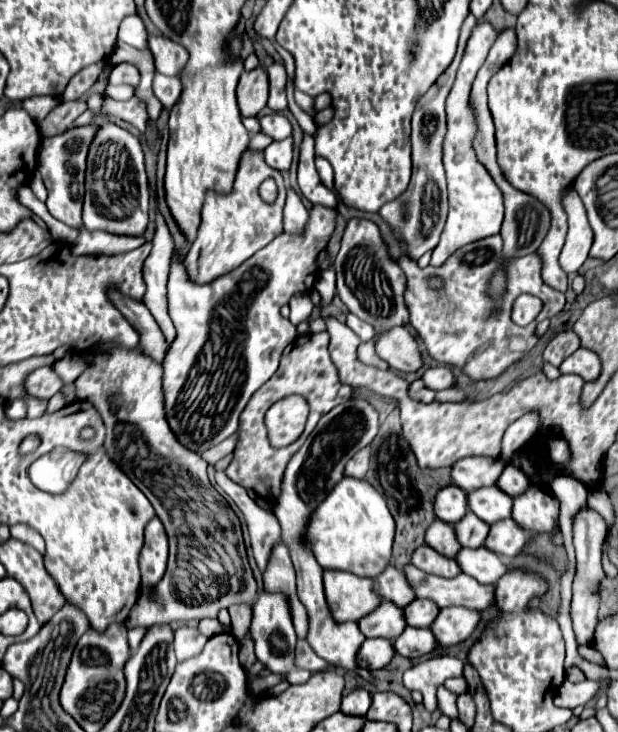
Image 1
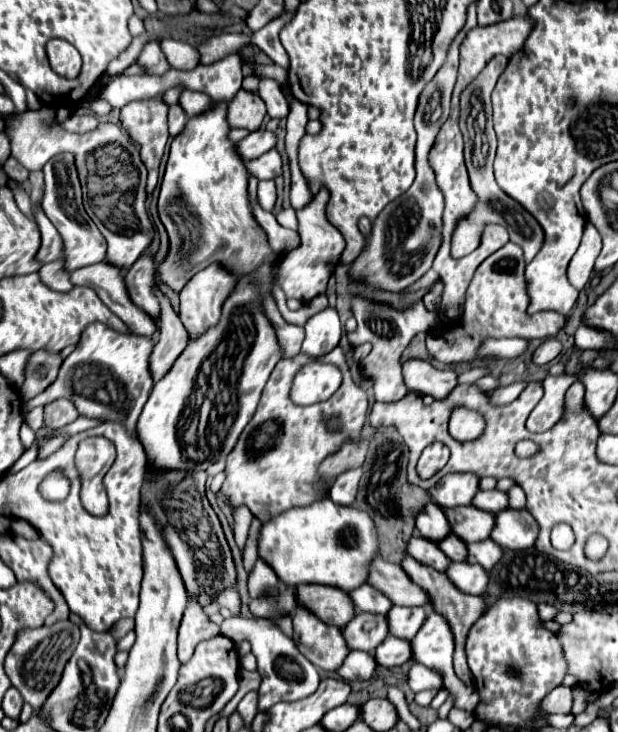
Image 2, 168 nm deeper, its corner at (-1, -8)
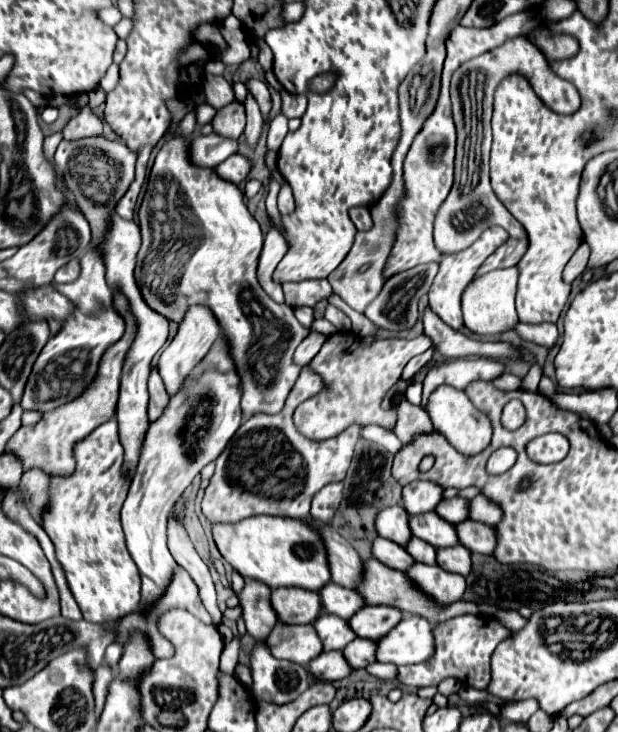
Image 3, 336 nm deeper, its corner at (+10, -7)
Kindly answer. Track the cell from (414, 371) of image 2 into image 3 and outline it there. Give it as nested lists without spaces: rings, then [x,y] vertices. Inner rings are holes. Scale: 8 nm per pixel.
[[[440,386],[436,388],[436,392],[432,392],[432,396],[428,398],[426,404],[426,412],[434,424],[434,428],[444,434],[444,438],[462,454],[472,456],[482,452],[488,444],[490,444],[490,436],[492,436],[492,426],[490,420],[484,412],[480,412],[462,390],[456,390],[452,386]]]

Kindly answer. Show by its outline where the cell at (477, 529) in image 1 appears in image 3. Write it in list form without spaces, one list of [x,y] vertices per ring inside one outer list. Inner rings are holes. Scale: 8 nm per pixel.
[[[412,538],[404,548],[408,550],[408,554],[414,556],[416,562],[436,564],[436,548],[432,548],[432,544],[424,544],[424,540]]]

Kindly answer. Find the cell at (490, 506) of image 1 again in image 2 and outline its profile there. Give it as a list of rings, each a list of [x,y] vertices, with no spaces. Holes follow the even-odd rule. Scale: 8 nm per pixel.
[[[471,505],[463,509],[445,509],[451,535],[465,543],[485,541],[491,535],[491,525],[495,523],[493,513],[483,513]]]

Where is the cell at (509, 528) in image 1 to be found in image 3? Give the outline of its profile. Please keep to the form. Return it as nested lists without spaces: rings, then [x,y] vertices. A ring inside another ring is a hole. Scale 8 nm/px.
[[[460,544],[450,546],[450,548],[440,548],[436,558],[438,558],[438,566],[442,566],[450,572],[468,576],[468,572],[472,570],[472,552]]]

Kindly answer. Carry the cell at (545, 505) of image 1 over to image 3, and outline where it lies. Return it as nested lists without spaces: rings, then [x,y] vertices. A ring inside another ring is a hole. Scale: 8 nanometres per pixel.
[[[464,520],[456,524],[460,544],[472,552],[492,554],[496,548],[496,526],[476,524],[476,520]]]

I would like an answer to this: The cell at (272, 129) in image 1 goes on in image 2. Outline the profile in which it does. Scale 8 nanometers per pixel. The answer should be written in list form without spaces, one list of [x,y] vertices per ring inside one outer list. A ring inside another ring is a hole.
[[[263,129],[253,131],[253,133],[249,133],[245,139],[241,139],[241,141],[235,143],[235,151],[237,151],[237,155],[239,155],[243,161],[255,159],[255,157],[263,155],[265,151],[269,151],[269,149],[273,149],[273,147],[275,147],[275,133],[263,131]]]

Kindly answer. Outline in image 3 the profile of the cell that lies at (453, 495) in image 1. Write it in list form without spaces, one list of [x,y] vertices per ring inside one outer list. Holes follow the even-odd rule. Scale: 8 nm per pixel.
[[[402,506],[382,510],[376,518],[376,530],[382,538],[394,540],[398,544],[406,544],[406,540],[412,538],[412,532],[408,532],[408,512],[404,512]]]

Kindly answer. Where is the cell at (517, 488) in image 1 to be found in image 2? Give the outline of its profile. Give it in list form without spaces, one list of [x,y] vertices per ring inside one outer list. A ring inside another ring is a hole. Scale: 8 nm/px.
[[[479,491],[473,501],[471,501],[473,507],[481,509],[481,511],[487,511],[487,513],[499,513],[503,509],[507,509],[507,495],[501,493],[501,491]]]

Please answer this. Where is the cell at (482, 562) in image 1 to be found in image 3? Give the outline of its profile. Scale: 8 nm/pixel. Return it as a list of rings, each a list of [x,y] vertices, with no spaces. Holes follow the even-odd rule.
[[[414,564],[406,574],[418,588],[428,592],[442,606],[460,600],[464,590],[466,590],[466,578],[464,576],[458,576],[456,572],[448,572],[440,566]]]

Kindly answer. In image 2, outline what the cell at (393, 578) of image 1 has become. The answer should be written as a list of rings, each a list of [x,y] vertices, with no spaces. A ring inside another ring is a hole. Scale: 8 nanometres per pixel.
[[[361,585],[349,591],[349,597],[355,605],[355,611],[361,611],[361,613],[385,615],[387,609],[391,609],[391,601],[387,601],[387,597],[383,597],[381,593],[375,593],[369,585]]]

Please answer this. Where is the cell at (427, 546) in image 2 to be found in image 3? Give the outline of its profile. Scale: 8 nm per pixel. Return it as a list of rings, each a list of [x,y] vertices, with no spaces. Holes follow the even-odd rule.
[[[376,538],[374,540],[372,554],[382,564],[388,564],[390,568],[396,568],[396,570],[402,570],[402,572],[406,572],[412,564],[416,564],[416,560],[412,560],[412,556],[408,556],[404,546],[396,544],[392,540],[386,540],[386,538]]]

